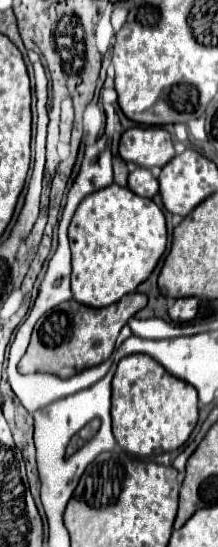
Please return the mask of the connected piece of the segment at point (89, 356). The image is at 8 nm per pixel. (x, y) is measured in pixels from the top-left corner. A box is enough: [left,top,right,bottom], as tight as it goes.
[19,292,147,378]

